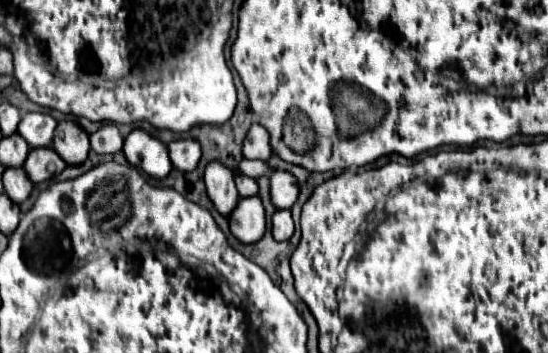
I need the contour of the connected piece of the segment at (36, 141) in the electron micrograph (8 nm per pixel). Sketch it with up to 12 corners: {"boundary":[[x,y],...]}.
{"boundary":[[27,113],[19,135],[31,149],[51,147],[57,123],[51,115]]}

